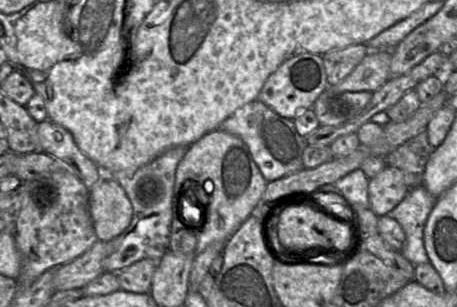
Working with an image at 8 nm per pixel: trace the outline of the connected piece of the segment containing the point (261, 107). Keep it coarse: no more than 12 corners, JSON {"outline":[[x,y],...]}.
{"outline":[[258,99],[218,129],[248,146],[267,182],[304,169],[293,120]]}

